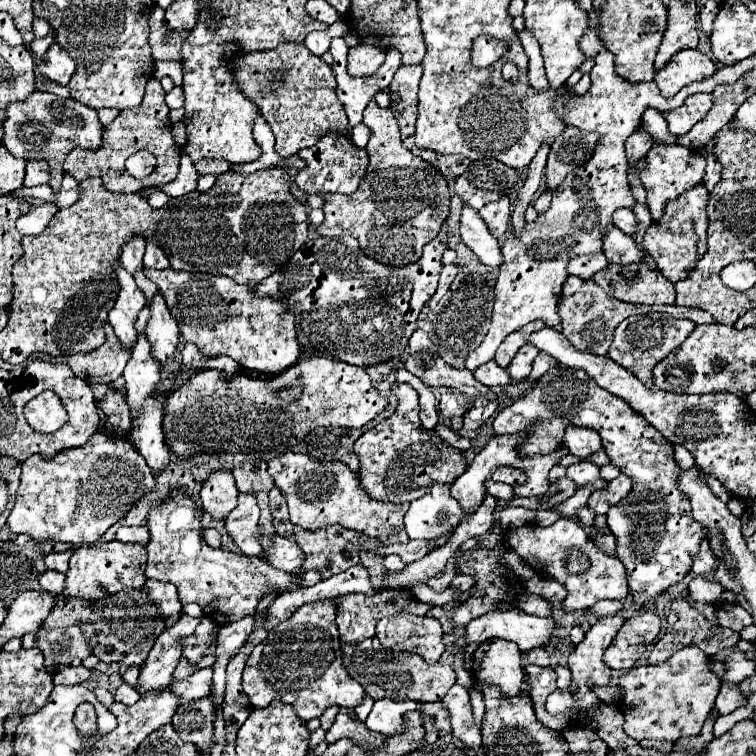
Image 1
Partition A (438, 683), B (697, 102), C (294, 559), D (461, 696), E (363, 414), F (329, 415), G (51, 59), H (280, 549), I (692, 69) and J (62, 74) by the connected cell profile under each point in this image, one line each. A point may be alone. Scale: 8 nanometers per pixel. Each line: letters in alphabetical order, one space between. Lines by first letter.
A
B
C H
D
E F
G J
I

